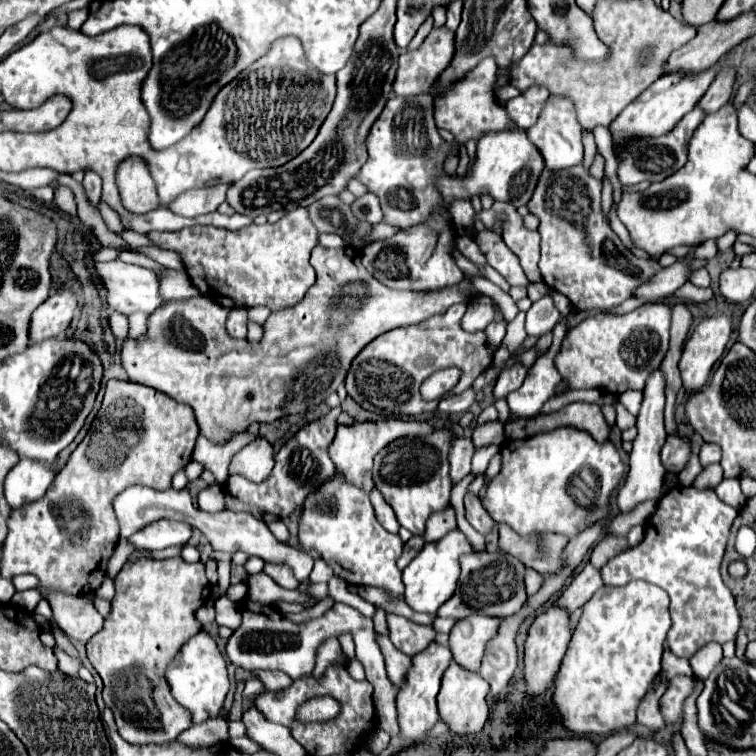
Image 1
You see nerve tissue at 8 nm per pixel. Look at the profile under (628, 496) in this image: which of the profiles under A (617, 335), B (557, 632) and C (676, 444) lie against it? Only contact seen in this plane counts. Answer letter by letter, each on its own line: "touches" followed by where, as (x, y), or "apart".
A: touches (649, 375)
B: apart
C: touches (660, 455)

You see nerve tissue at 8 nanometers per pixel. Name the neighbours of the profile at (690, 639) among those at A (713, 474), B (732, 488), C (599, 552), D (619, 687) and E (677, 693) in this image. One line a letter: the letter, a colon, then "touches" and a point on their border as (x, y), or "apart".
A: touches (701, 489)
B: touches (724, 501)
C: touches (612, 557)
D: touches (661, 589)
E: apart

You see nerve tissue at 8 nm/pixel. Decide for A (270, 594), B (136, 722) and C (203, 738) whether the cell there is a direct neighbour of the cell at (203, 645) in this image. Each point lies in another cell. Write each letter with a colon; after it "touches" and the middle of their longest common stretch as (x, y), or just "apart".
A: apart
B: touches (168, 683)
C: touches (205, 719)

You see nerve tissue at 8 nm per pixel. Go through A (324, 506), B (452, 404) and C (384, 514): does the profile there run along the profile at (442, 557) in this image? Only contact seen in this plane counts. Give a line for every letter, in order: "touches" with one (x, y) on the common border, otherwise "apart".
A: touches (404, 584)
B: apart
C: apart

